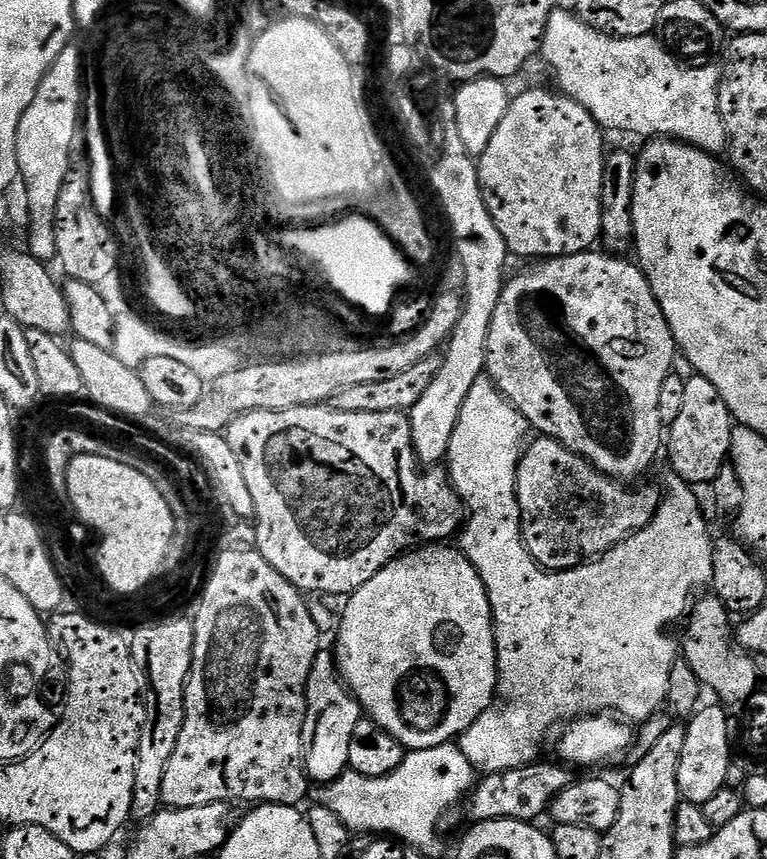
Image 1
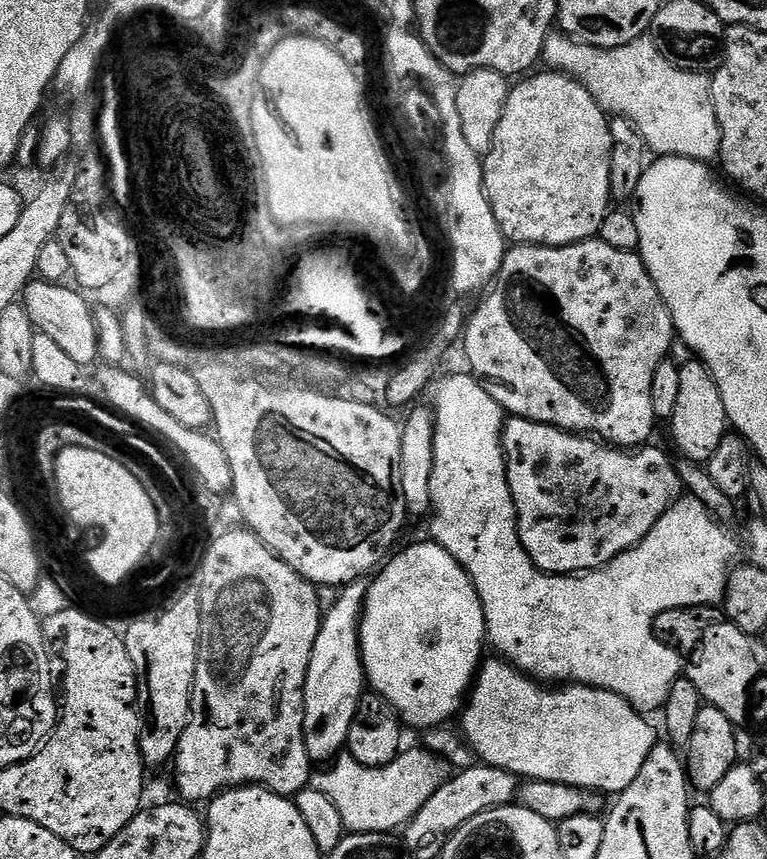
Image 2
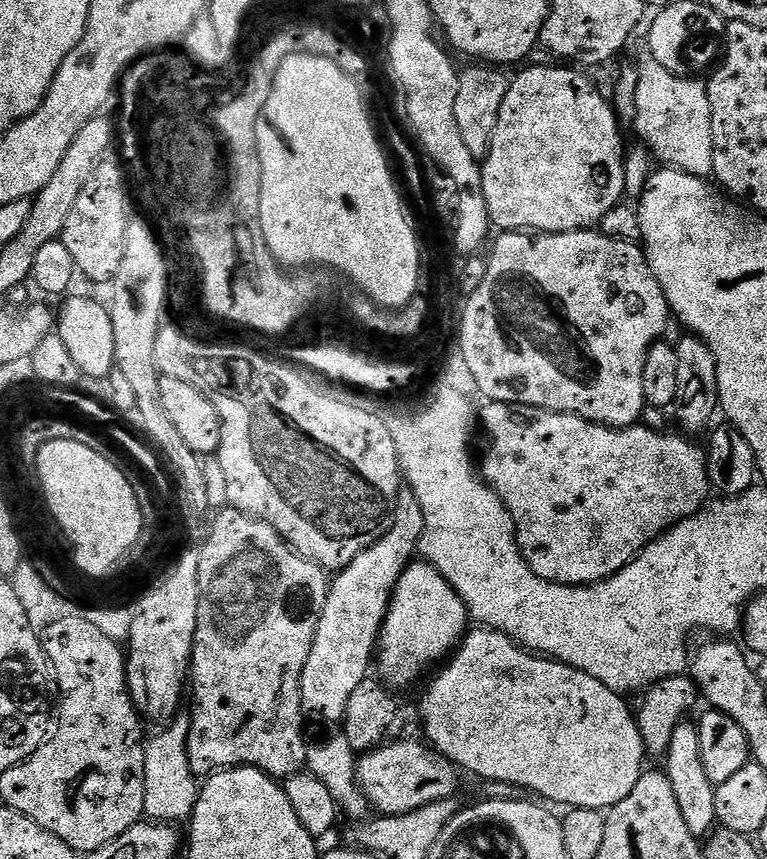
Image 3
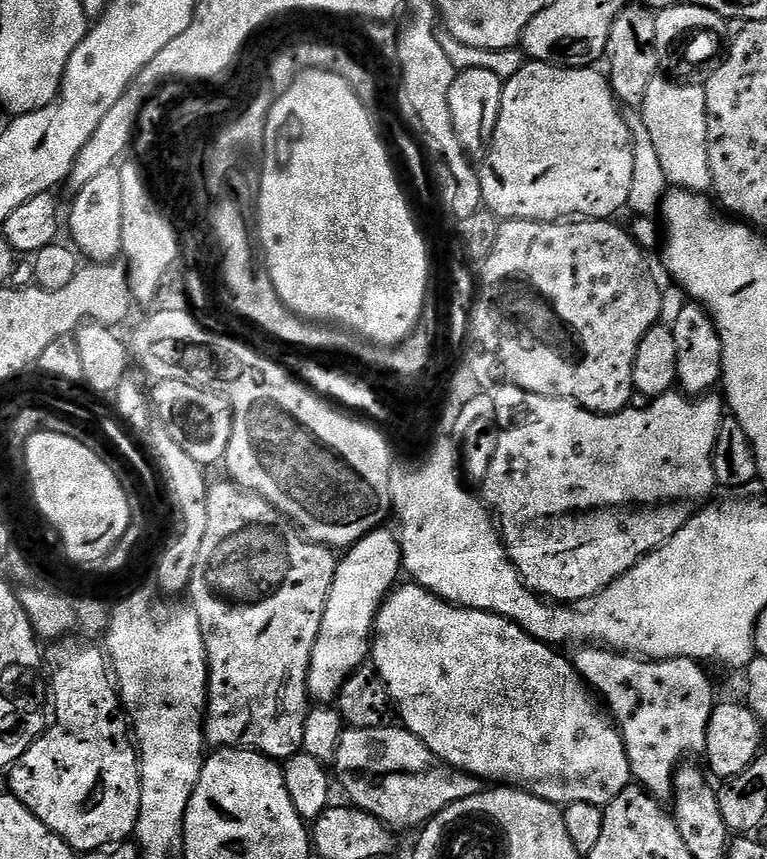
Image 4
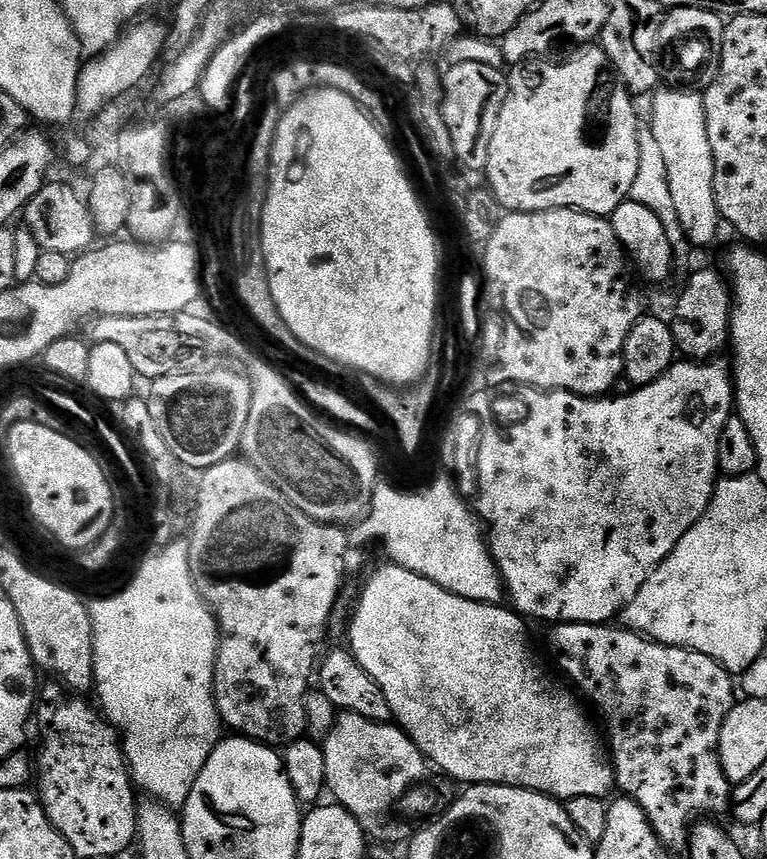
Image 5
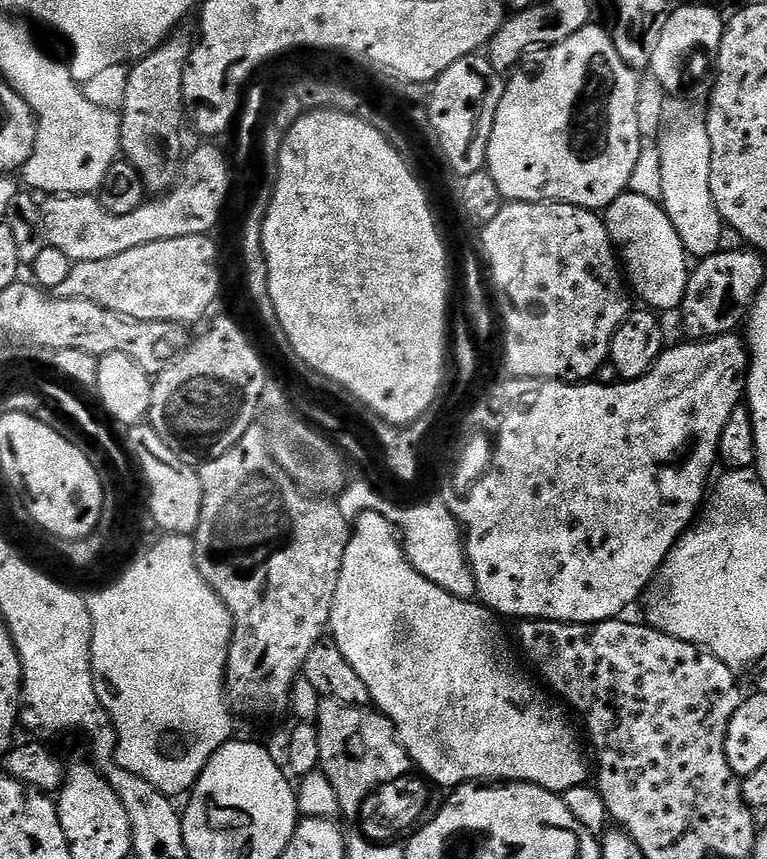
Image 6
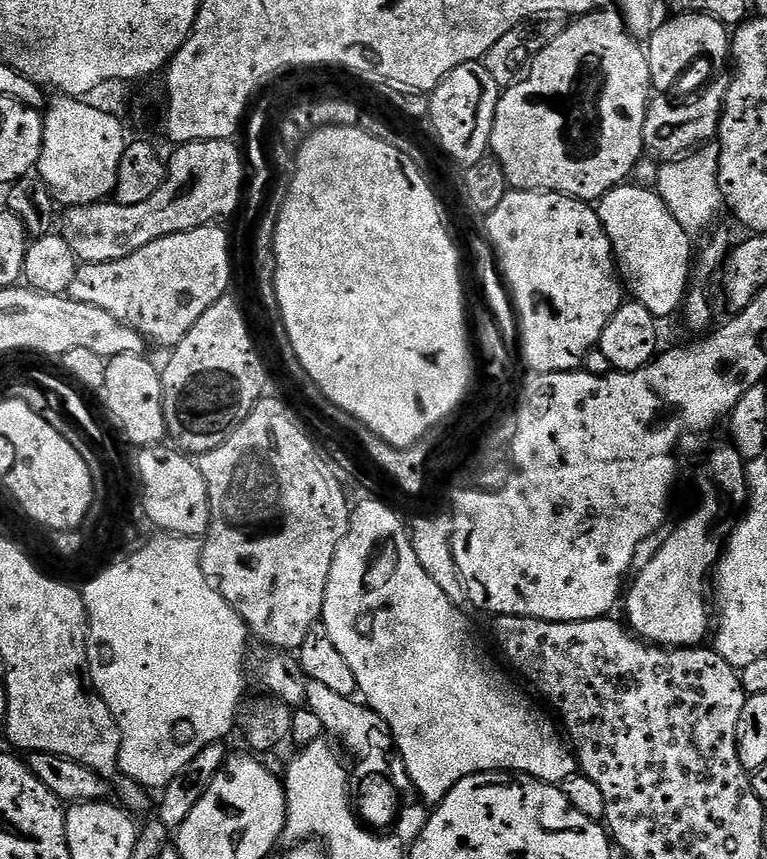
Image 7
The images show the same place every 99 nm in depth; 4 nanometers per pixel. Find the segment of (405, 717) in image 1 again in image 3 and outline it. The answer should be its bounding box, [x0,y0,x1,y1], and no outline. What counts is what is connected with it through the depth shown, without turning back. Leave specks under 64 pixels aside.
[378,563,470,685]

